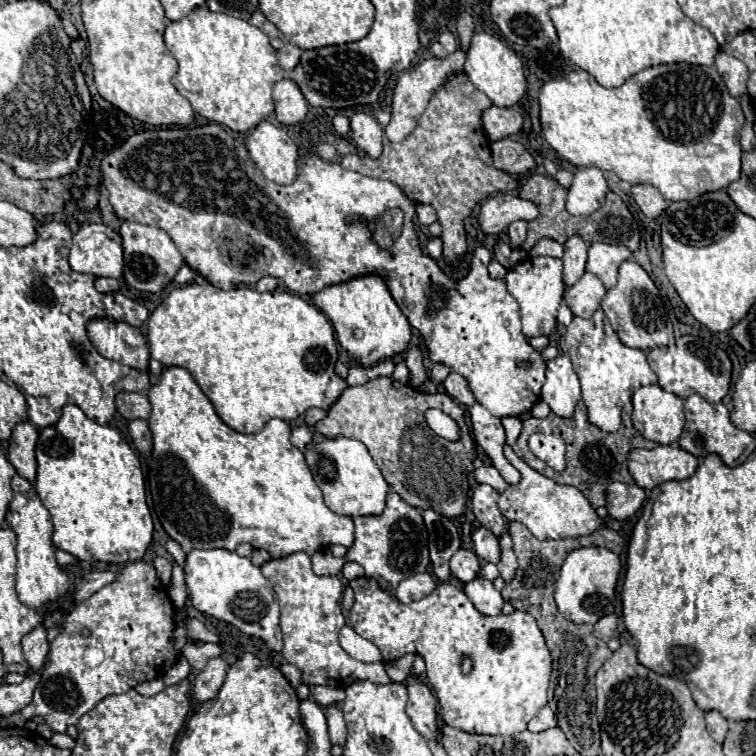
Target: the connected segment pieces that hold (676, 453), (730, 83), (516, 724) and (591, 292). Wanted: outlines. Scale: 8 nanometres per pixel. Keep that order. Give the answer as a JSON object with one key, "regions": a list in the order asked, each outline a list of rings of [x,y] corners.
{"regions":[[[[668,444],[668,446],[656,446],[652,450],[648,448],[636,448],[628,454],[628,470],[634,476],[636,484],[640,488],[652,490],[654,486],[668,482],[668,480],[686,480],[690,478],[698,468],[698,458],[692,456],[690,452],[682,450],[678,444]]],[[[718,52],[716,56],[716,70],[720,70],[720,76],[724,78],[730,94],[734,98],[740,98],[746,92],[746,80],[748,80],[748,68],[742,60],[728,56],[726,52]]],[[[366,576],[352,580],[350,586],[354,588],[354,606],[348,612],[348,620],[354,632],[374,642],[380,648],[384,662],[394,660],[404,652],[424,656],[428,684],[432,686],[440,702],[442,718],[448,726],[474,734],[514,736],[524,732],[526,724],[548,702],[546,694],[552,672],[552,658],[546,648],[544,636],[536,626],[536,620],[528,612],[514,610],[512,614],[484,616],[452,582],[438,584],[430,596],[410,604],[398,602],[392,594],[380,590],[376,580]]],[[[584,272],[574,286],[566,288],[564,302],[568,304],[574,316],[590,318],[600,308],[604,294],[606,294],[606,288],[600,282],[600,278],[592,272]]]]}

